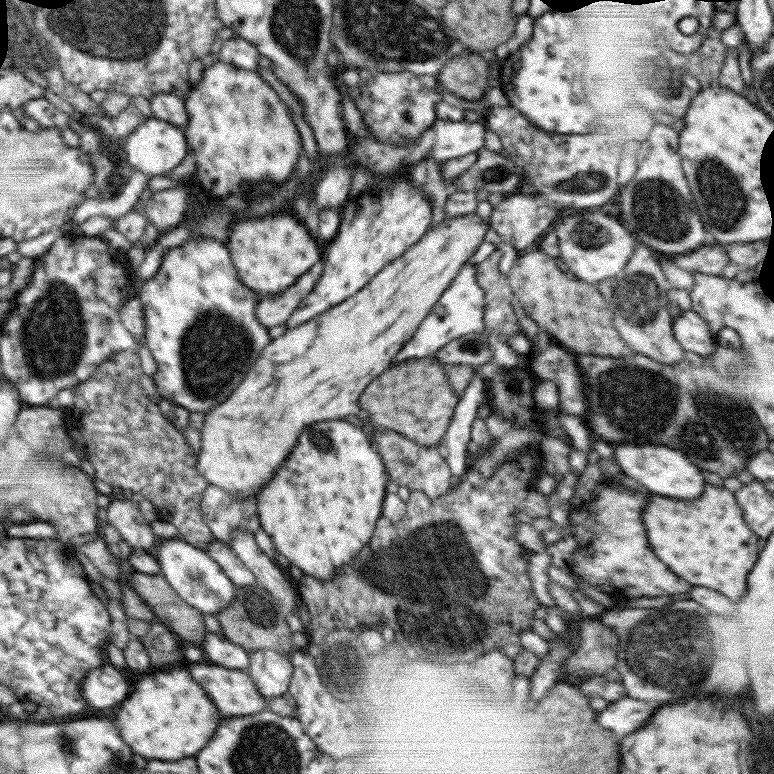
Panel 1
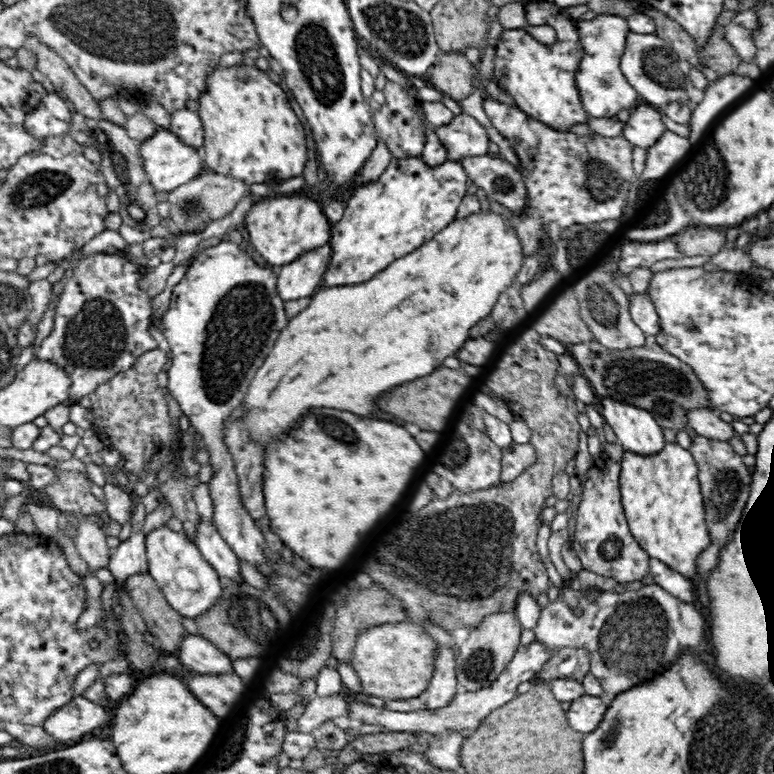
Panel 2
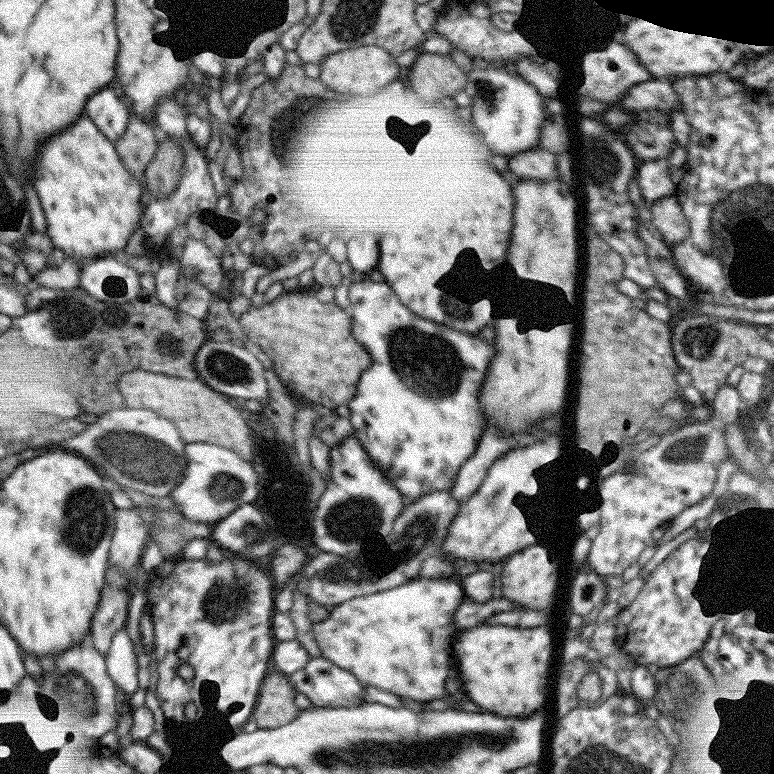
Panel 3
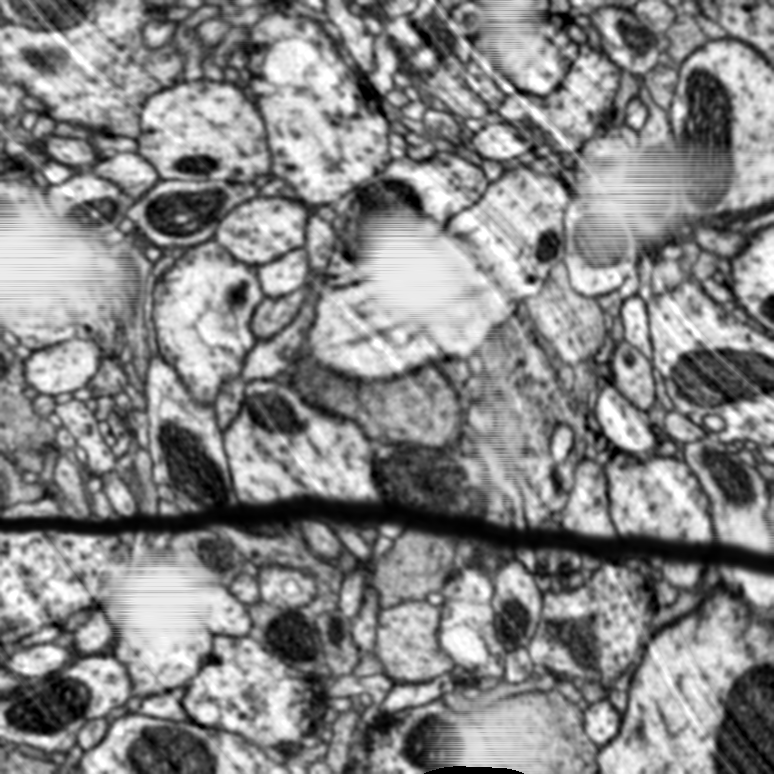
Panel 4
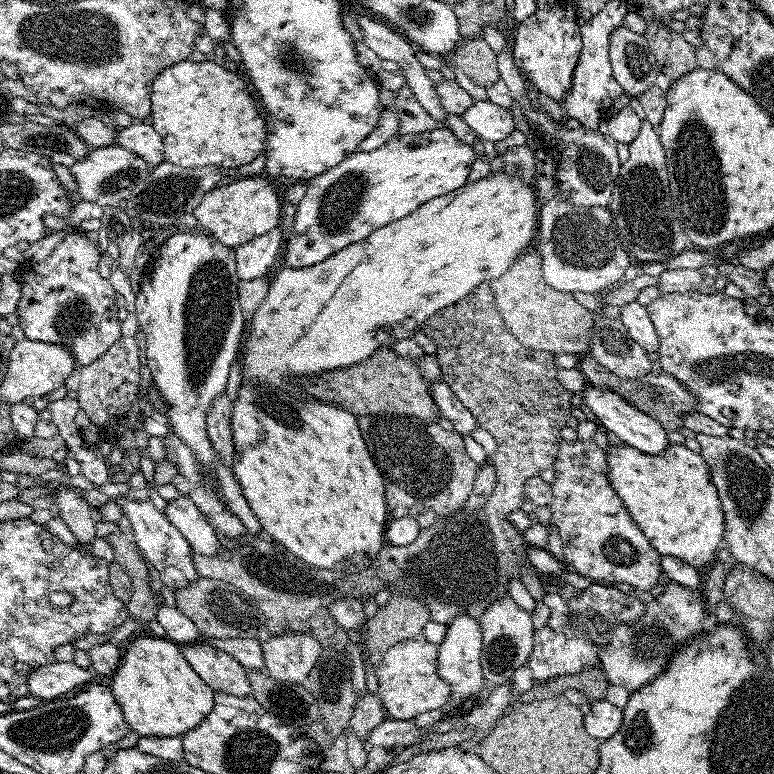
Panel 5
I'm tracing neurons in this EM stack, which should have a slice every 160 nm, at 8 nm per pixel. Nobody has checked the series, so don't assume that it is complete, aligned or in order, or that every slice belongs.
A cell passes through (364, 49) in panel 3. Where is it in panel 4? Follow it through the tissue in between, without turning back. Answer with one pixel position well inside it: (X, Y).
(405, 644)

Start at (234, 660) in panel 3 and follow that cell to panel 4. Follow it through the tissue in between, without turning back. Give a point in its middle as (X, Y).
(533, 51)

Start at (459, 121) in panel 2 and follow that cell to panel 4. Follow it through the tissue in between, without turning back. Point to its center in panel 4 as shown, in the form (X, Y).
(500, 142)

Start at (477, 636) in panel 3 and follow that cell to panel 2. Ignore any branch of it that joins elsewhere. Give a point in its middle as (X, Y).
(249, 127)

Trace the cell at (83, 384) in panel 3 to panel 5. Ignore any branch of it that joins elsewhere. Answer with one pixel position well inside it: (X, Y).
(661, 397)

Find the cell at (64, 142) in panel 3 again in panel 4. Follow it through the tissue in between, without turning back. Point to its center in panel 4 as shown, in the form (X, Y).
(658, 508)

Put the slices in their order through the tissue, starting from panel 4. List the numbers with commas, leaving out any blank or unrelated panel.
4, 5, 2, 1, 3

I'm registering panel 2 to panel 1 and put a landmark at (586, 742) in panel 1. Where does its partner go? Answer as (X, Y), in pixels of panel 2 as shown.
(562, 739)

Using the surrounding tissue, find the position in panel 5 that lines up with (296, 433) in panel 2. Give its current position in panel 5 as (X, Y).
(265, 433)

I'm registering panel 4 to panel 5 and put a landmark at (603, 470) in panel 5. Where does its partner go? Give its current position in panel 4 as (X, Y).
(616, 506)

